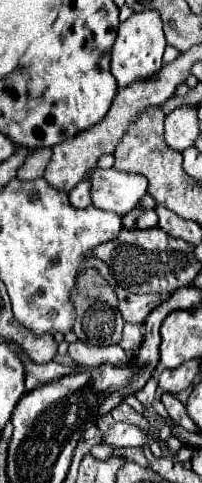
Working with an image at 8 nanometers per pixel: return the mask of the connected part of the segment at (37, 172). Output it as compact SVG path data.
M37 148L37 150L33 150L29 154L29 158L25 160L25 164L19 168L17 178L19 180L35 180L35 178L41 178L49 160L51 160L51 148Z

